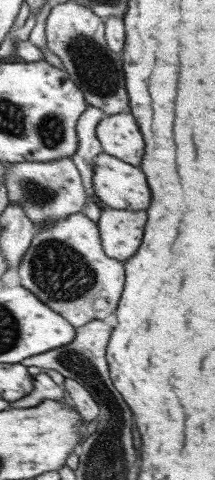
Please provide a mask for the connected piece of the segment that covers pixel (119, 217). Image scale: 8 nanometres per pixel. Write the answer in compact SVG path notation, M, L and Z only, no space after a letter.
M103 207L99 221L97 222L102 248L106 256L117 261L125 262L139 249L143 234L144 224L147 223L147 211L143 210L116 210Z

